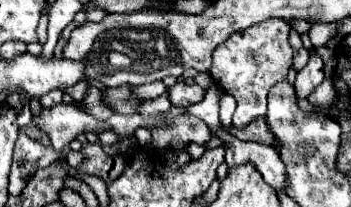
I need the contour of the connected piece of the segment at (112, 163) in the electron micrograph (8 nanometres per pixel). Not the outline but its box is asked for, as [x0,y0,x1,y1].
[78,144,126,182]

